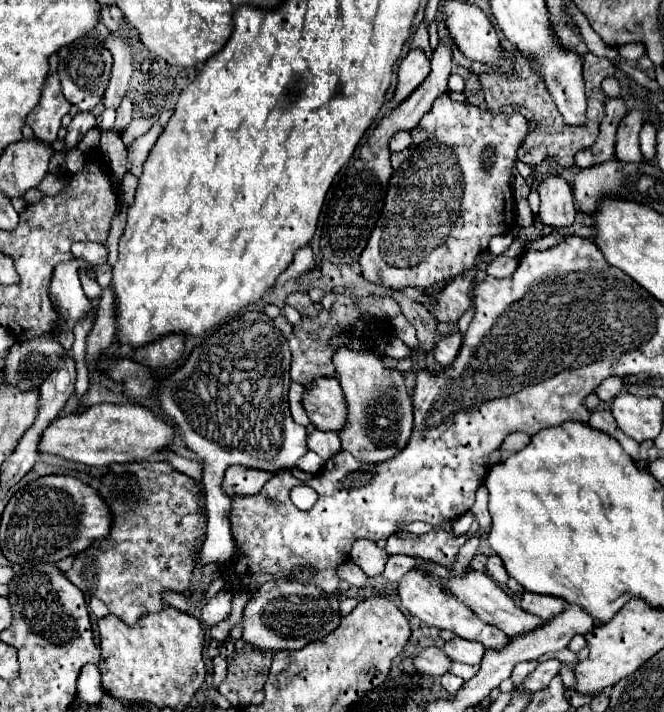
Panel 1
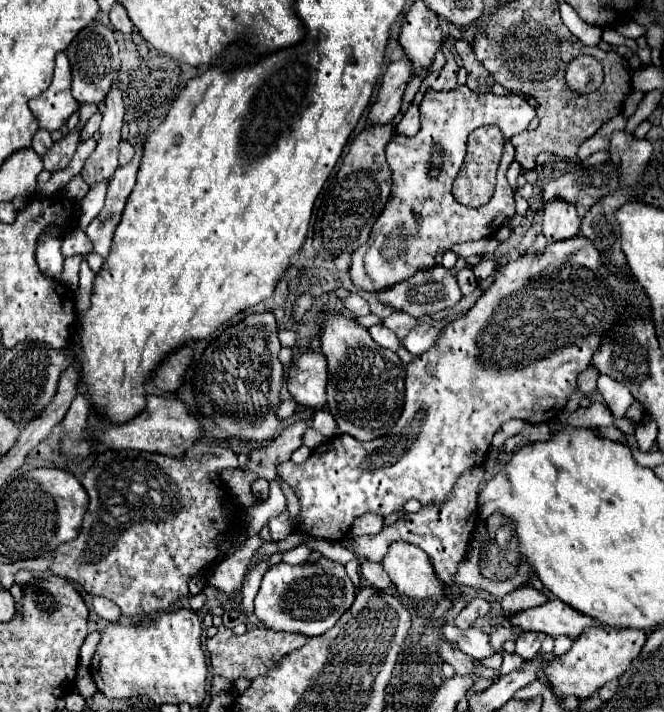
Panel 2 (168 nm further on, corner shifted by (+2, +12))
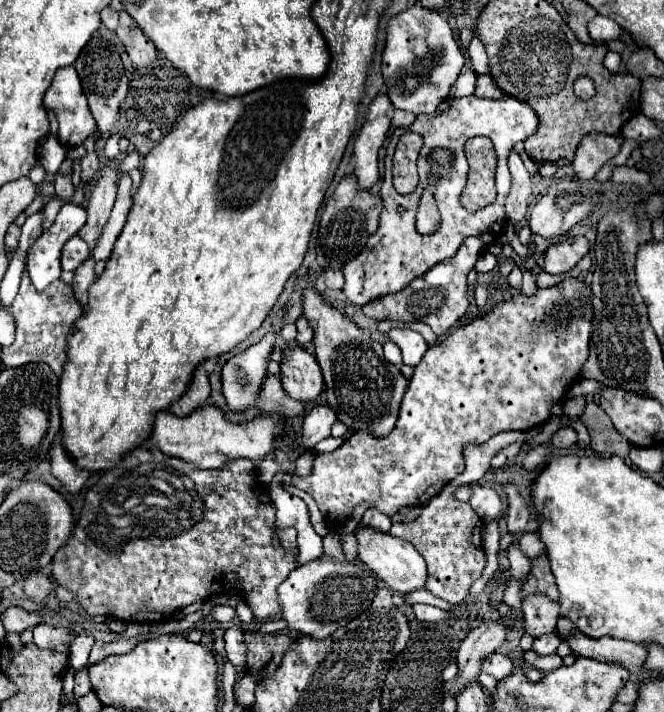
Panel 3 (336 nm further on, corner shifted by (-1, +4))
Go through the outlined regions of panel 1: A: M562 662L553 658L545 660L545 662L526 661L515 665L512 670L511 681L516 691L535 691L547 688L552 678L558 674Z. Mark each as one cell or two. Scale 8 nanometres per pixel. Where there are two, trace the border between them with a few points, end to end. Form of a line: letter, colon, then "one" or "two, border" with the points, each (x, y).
A: two, border (538, 663), (531, 673), (515, 688)

